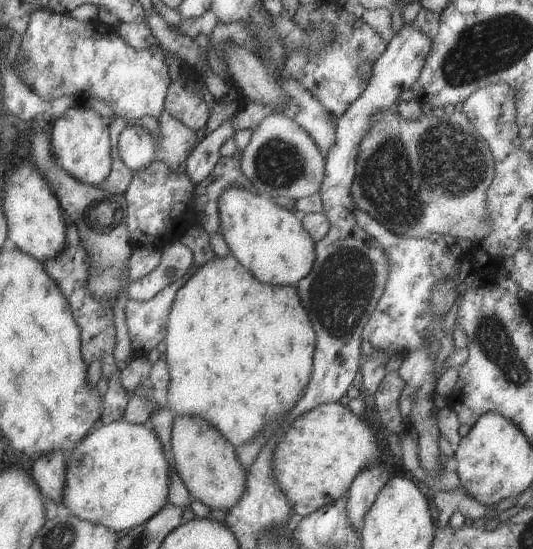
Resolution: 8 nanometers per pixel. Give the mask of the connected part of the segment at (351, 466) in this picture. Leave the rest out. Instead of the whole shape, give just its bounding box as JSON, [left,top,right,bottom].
[272,402,381,517]

